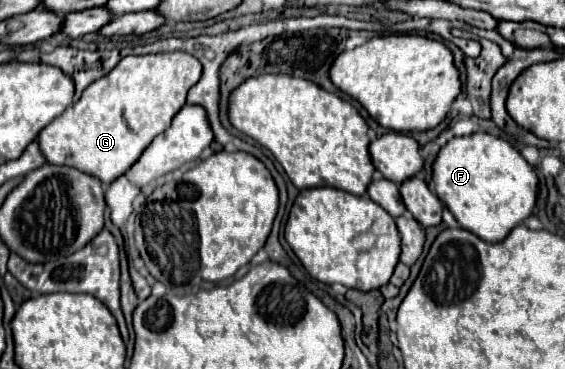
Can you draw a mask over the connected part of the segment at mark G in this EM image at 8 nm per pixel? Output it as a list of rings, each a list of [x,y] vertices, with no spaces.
[[[159,52],[147,56],[125,56],[109,74],[95,80],[85,88],[79,102],[71,104],[63,114],[59,114],[51,124],[39,132],[39,150],[47,164],[73,166],[89,176],[101,180],[103,188],[111,184],[117,176],[127,172],[133,162],[143,154],[151,140],[169,128],[173,116],[185,104],[187,90],[201,78],[201,64],[195,56],[187,52]]]

